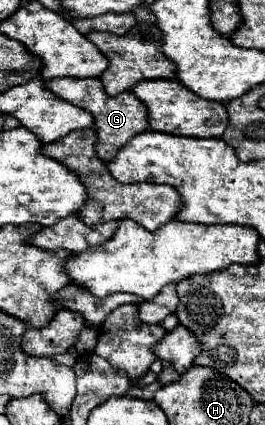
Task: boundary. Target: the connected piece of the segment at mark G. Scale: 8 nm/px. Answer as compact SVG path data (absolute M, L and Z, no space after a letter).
M58 79L58 81L46 81L46 87L58 95L60 99L66 99L68 103L82 107L86 111L90 111L96 119L94 127L98 131L98 149L96 153L102 157L102 161L112 161L116 157L116 153L122 149L122 145L126 145L132 137L136 137L138 133L144 133L146 129L150 129L150 121L148 121L148 109L144 107L144 103L134 97L132 91L126 91L114 99L110 99L102 87L102 83L98 79Z

